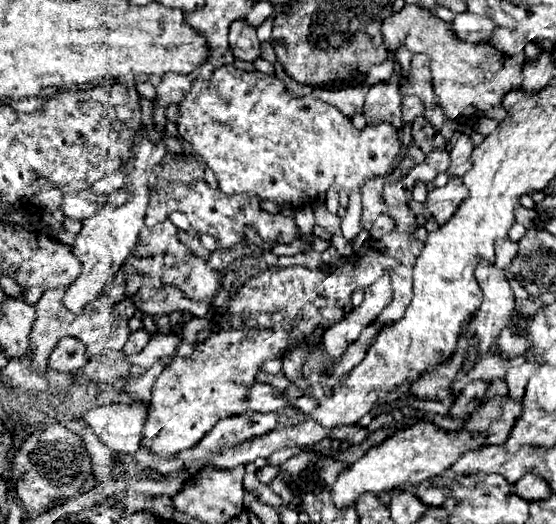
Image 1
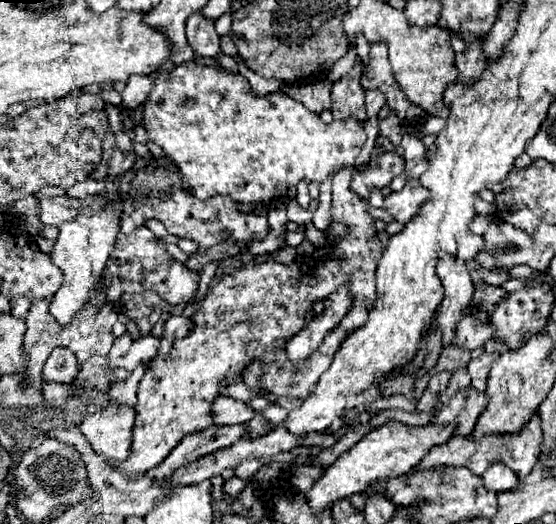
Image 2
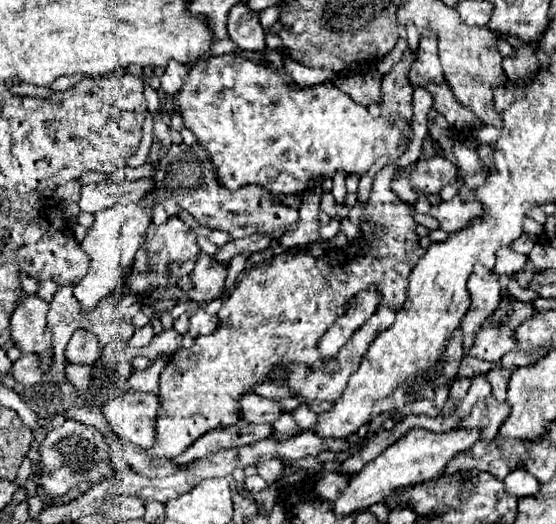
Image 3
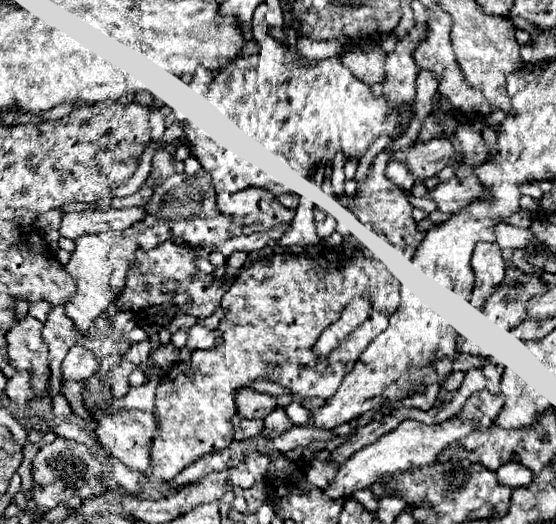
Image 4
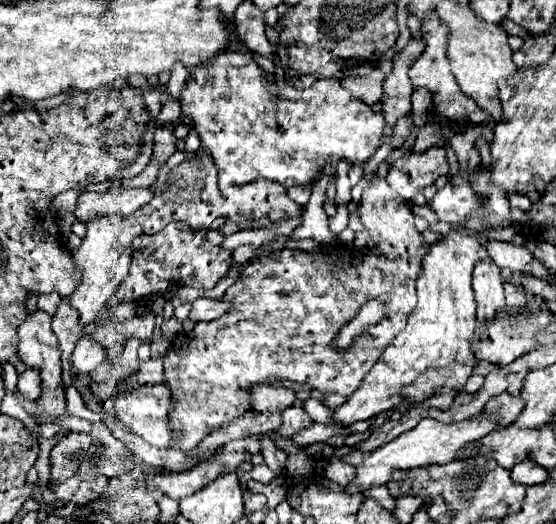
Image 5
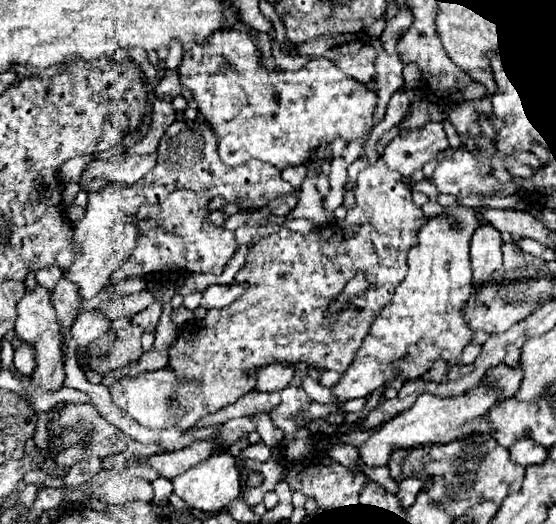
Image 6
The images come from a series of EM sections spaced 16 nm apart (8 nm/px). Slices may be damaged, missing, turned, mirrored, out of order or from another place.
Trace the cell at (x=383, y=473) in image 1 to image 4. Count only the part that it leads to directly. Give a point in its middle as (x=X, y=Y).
(x=412, y=446)

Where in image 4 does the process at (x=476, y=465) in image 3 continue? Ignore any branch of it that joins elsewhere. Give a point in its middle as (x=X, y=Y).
(x=533, y=448)

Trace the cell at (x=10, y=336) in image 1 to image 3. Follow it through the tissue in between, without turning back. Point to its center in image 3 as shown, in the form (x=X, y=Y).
(x=29, y=331)

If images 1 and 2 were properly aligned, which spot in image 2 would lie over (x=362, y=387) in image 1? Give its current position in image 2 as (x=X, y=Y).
(x=330, y=393)

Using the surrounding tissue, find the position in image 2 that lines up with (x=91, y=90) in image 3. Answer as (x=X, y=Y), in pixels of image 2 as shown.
(x=46, y=113)

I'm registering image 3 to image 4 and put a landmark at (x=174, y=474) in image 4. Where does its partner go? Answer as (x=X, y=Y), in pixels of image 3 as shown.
(x=182, y=450)

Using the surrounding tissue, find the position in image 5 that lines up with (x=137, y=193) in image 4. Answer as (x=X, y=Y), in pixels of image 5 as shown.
(x=143, y=173)

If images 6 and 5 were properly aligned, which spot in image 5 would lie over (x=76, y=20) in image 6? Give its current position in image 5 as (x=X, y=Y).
(x=74, y=51)

